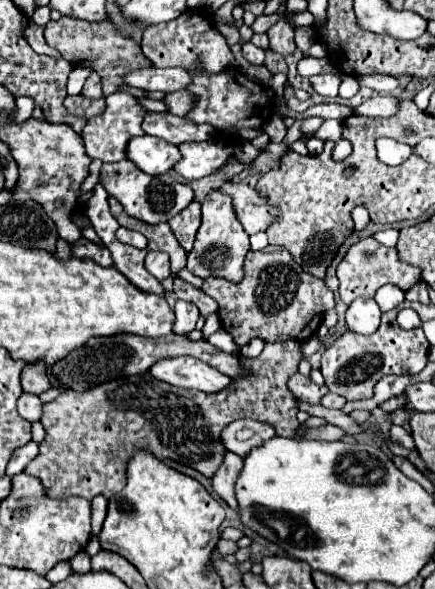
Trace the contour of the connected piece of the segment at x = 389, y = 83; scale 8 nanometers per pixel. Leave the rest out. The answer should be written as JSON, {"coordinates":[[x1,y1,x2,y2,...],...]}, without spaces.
{"coordinates":[[384,74,357,76,357,80,361,87,369,87,375,91,378,89,393,91,395,87,399,87,399,82,395,77]]}

